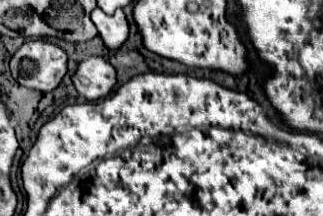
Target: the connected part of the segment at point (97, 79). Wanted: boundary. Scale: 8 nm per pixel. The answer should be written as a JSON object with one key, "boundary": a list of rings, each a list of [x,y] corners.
{"boundary":[[[89,57],[77,65],[71,81],[79,95],[87,101],[97,101],[111,93],[117,79],[113,65],[105,57]]]}

